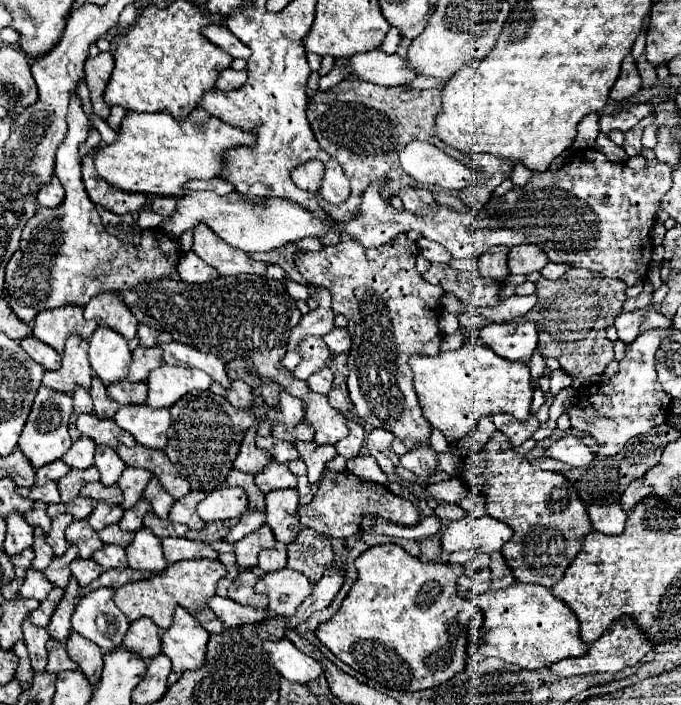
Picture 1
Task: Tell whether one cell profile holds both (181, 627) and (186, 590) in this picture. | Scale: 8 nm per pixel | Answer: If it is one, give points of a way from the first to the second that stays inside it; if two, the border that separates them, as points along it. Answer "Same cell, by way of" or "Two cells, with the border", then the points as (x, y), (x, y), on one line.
Two cells, with the border (161, 632), (170, 627), (174, 611), (176, 607), (180, 606), (186, 609), (190, 615), (195, 616), (202, 624), (202, 627), (210, 634)

